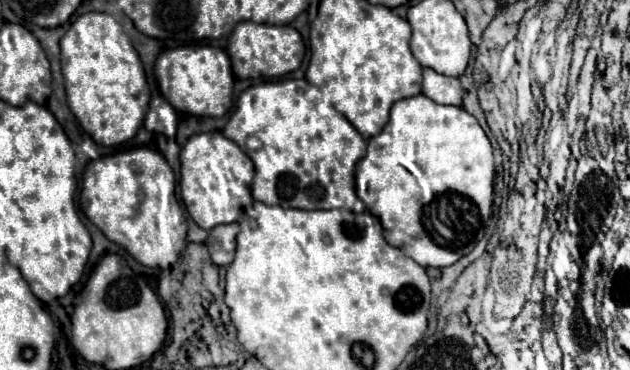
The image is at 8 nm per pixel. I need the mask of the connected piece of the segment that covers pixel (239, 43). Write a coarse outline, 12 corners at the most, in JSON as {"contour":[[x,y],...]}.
{"contour":[[239,22],[227,54],[237,78],[301,66],[293,26]]}

